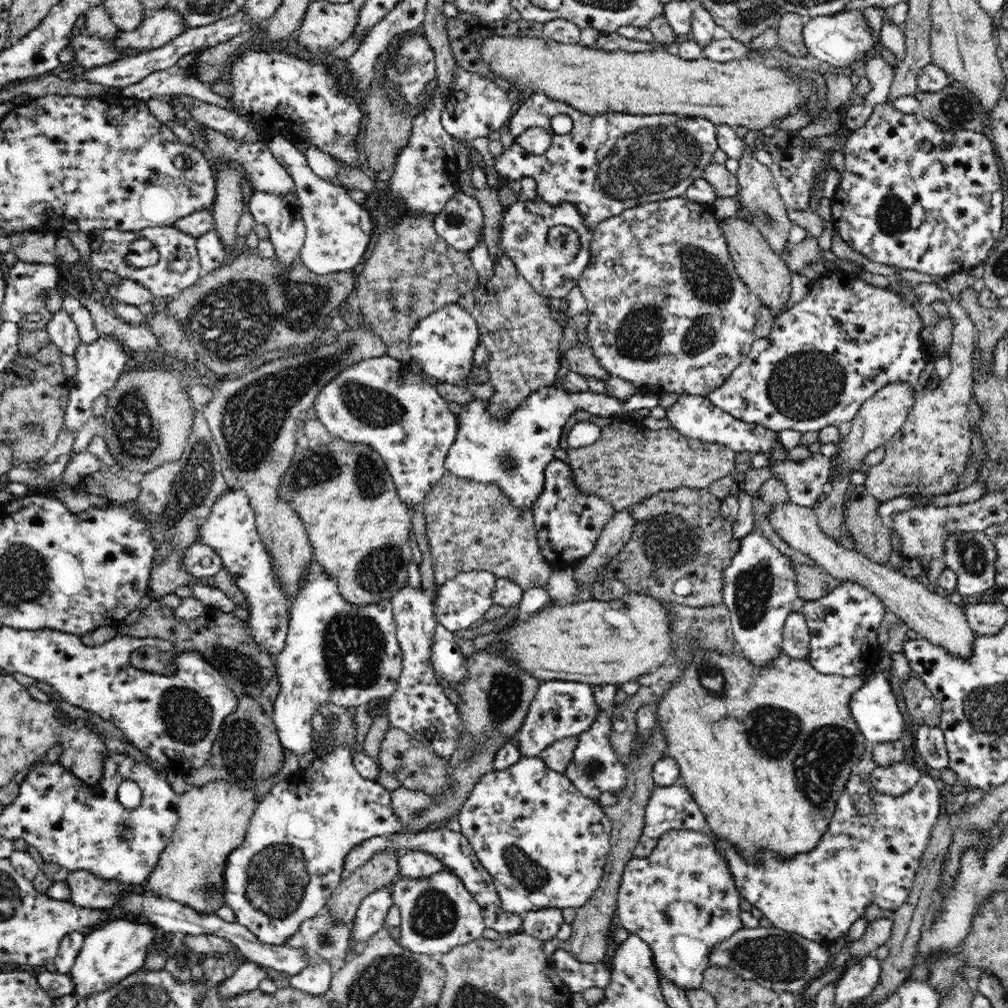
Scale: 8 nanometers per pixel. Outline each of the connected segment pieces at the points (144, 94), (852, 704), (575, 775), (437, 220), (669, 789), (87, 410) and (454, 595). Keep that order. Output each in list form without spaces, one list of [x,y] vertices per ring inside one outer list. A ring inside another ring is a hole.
[[[177,65],[154,72],[141,82],[124,87],[120,90],[120,94],[145,102],[150,98],[184,94],[196,100],[232,109],[232,103],[228,101],[228,97],[214,93],[209,85],[199,82],[192,76],[189,68],[179,68]]]
[[[887,672],[871,675],[860,690],[849,700],[849,707],[853,719],[856,721],[860,732],[865,739],[876,744],[879,742],[890,742],[901,739],[910,722],[905,710],[898,702],[891,682],[886,676]]]
[[[604,684],[593,685],[593,688],[596,706],[599,706],[598,714],[593,725],[577,736],[578,744],[573,752],[571,768],[564,773],[582,795],[597,799],[602,792],[617,792],[621,795],[626,788],[628,777],[624,760],[618,760],[618,755],[610,744],[611,720],[606,715],[606,708],[616,703],[621,696],[618,686]]]
[[[458,188],[445,203],[443,210],[431,221],[435,231],[456,250],[470,252],[483,234],[483,213],[478,200]]]
[[[677,781],[672,786],[655,786],[651,792],[651,797],[645,808],[645,823],[640,839],[634,847],[633,856],[636,858],[646,858],[652,854],[656,848],[658,840],[662,834],[668,830],[698,830],[707,831],[707,820],[700,810],[698,803],[694,800],[689,790]]]
[[[102,334],[90,344],[80,341],[73,356],[76,358],[78,370],[74,377],[75,386],[71,388],[67,400],[63,427],[79,433],[93,416],[92,401],[98,398],[103,390],[111,389],[116,384],[130,356],[116,339]]]
[[[471,570],[458,573],[452,580],[439,585],[433,601],[433,613],[437,622],[453,633],[479,623],[483,624],[484,614],[494,604],[492,593],[495,590],[496,581],[497,578],[492,573]]]

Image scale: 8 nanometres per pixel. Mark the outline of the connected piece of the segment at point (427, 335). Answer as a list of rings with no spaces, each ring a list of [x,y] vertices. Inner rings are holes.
[[[457,302],[447,304],[423,318],[409,338],[411,361],[422,366],[426,374],[437,378],[440,383],[462,386],[470,370],[472,370],[472,355],[480,343],[478,325],[475,318],[464,310]]]

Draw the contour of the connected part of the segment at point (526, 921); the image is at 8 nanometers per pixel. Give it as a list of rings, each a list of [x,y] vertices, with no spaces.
[[[551,907],[528,911],[522,916],[523,932],[543,942],[554,939],[564,924],[562,911]]]

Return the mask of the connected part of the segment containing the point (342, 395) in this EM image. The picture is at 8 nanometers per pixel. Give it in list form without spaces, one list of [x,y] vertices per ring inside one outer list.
[[[391,356],[364,359],[340,371],[316,396],[314,407],[317,420],[333,439],[340,438],[353,444],[370,446],[382,458],[388,473],[397,487],[398,497],[412,509],[422,505],[426,493],[442,480],[444,462],[457,438],[459,420],[452,414],[446,401],[433,385],[412,373],[406,372],[402,362]]]

